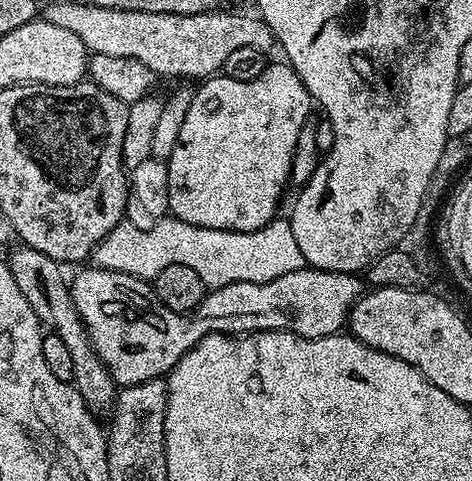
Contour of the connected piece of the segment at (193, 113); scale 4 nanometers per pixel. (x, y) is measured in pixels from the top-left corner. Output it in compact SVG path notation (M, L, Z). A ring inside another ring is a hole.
M287 63L268 64L258 79L243 81L213 75L201 85L204 86L195 90L183 120L177 146L166 161L169 214L207 229L233 229L239 233L261 229L277 216L280 196L284 188L289 188L294 147L305 121L309 120L308 108L313 108L314 102L302 79Z

